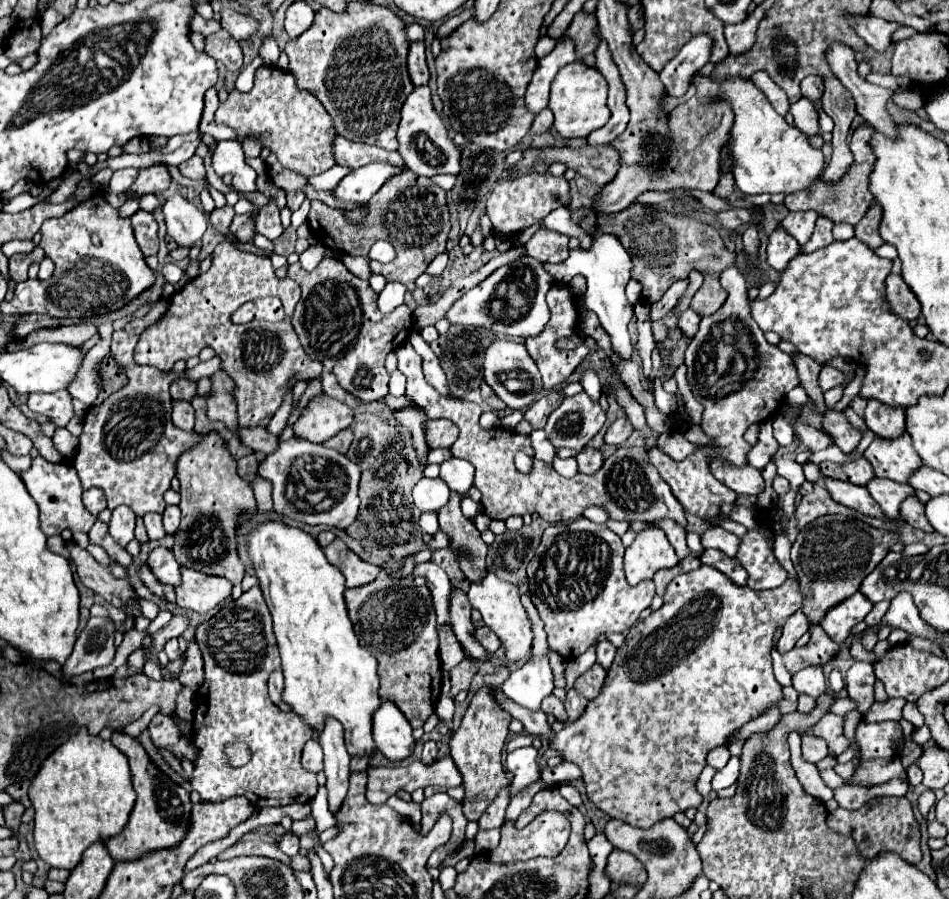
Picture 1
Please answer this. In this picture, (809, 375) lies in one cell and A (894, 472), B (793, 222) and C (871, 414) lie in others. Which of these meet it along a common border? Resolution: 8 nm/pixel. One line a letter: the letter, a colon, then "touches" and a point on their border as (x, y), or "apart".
A: apart
B: apart
C: apart

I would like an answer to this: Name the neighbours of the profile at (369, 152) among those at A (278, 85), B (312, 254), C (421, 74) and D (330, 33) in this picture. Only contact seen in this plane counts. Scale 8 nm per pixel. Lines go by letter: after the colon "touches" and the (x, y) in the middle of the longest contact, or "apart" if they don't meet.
A: touches (333, 150)
B: apart
C: apart
D: touches (367, 143)

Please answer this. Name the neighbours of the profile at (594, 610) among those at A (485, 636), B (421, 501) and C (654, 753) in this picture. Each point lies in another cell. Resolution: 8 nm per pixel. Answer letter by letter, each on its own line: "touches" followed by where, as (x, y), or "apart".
A: apart
B: apart
C: touches (632, 626)

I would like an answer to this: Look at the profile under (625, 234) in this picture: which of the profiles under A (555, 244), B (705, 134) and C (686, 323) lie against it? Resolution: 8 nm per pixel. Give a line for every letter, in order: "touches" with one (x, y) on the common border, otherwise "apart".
A: apart
B: touches (614, 213)
C: touches (696, 311)

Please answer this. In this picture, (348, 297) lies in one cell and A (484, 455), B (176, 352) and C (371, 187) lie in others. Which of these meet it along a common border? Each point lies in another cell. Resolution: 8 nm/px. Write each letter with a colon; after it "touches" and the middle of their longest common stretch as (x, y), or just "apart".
A: touches (400, 344)
B: touches (295, 330)
C: apart

